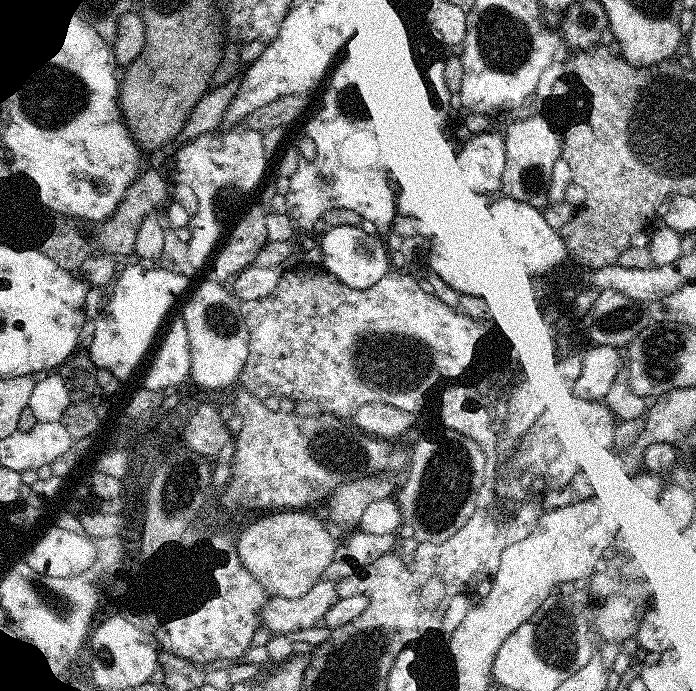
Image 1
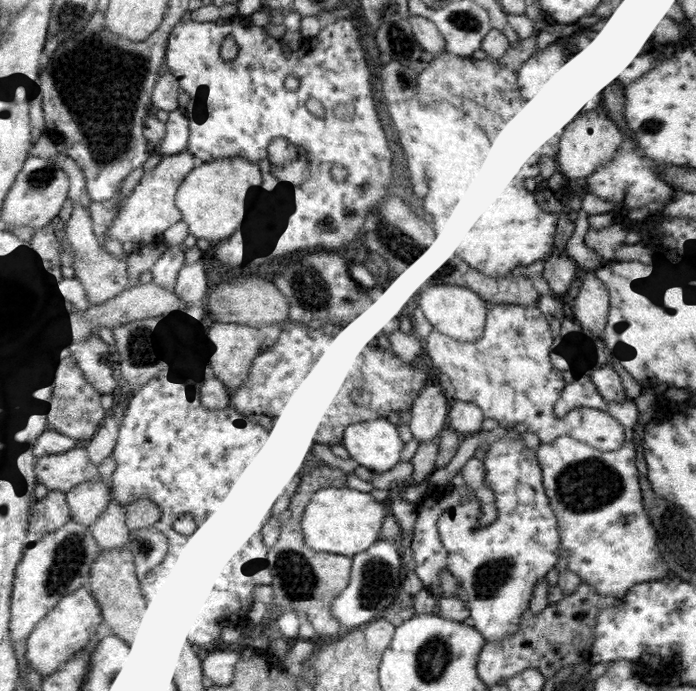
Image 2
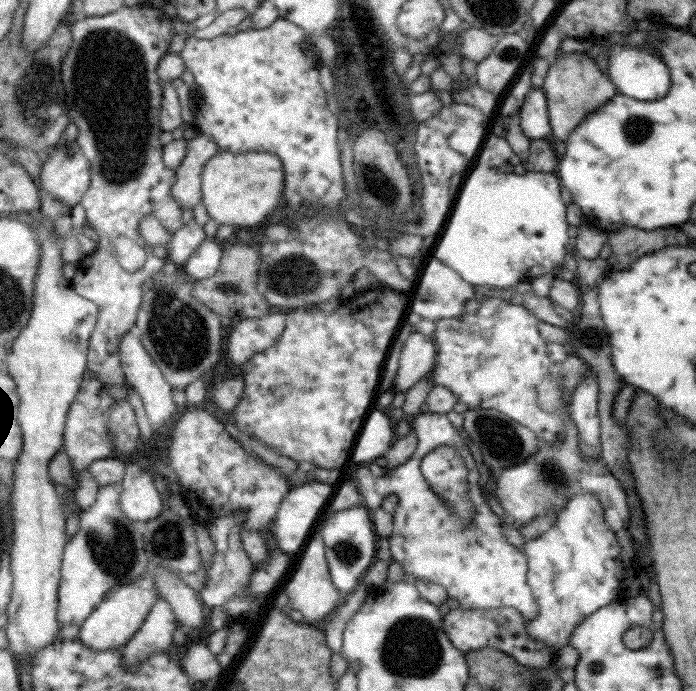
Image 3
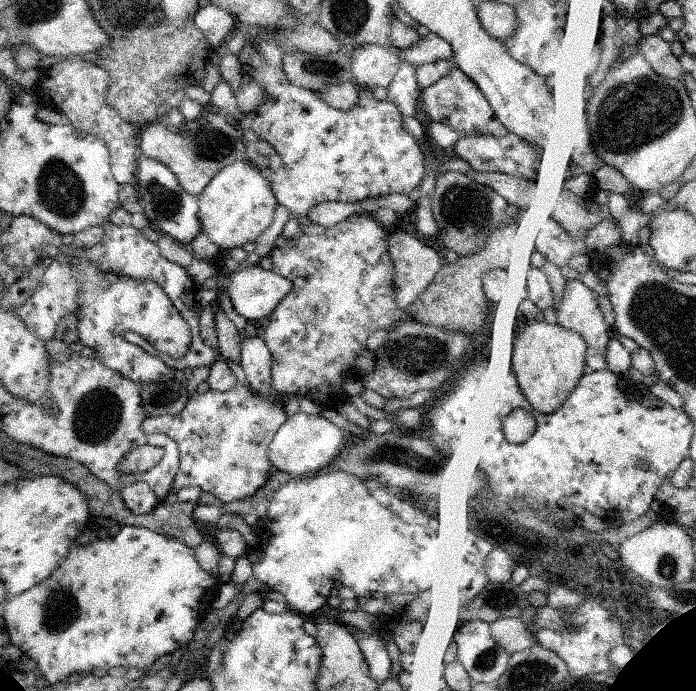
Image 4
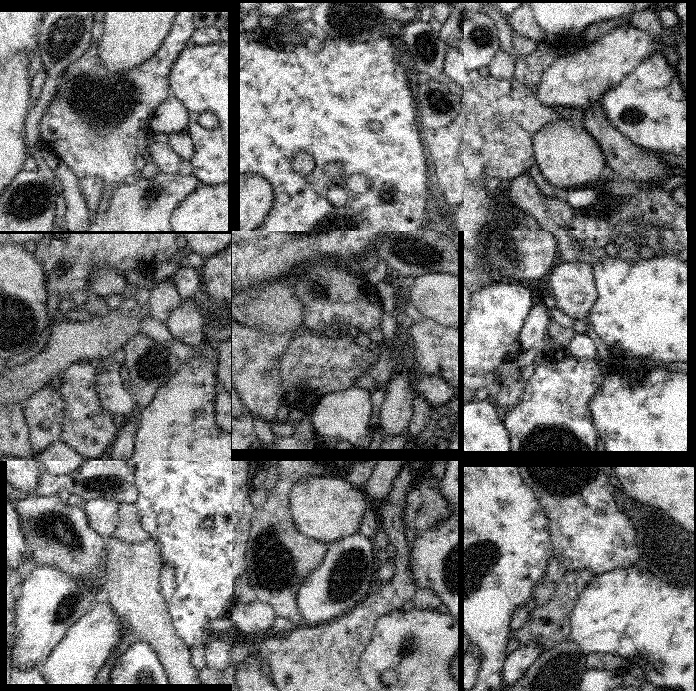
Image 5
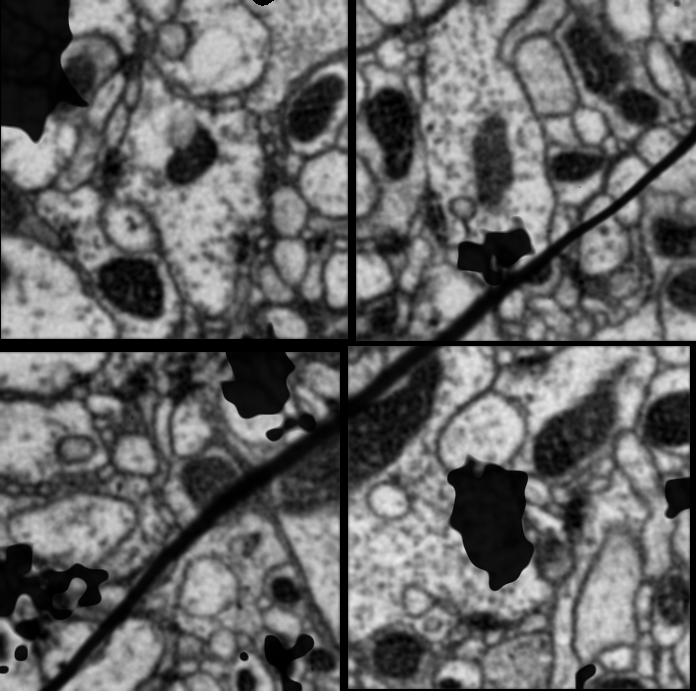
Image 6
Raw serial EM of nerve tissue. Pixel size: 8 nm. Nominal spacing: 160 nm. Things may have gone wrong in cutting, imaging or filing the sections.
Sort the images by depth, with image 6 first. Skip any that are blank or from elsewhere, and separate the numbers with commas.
6, 5, 2, 4, 3, 1

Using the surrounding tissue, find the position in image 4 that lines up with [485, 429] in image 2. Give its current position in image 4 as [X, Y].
[204, 381]

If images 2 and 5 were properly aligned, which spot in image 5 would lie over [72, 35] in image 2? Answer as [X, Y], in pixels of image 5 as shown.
[70, 49]

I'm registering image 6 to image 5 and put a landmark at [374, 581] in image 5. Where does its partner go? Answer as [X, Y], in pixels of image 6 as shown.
[277, 118]

